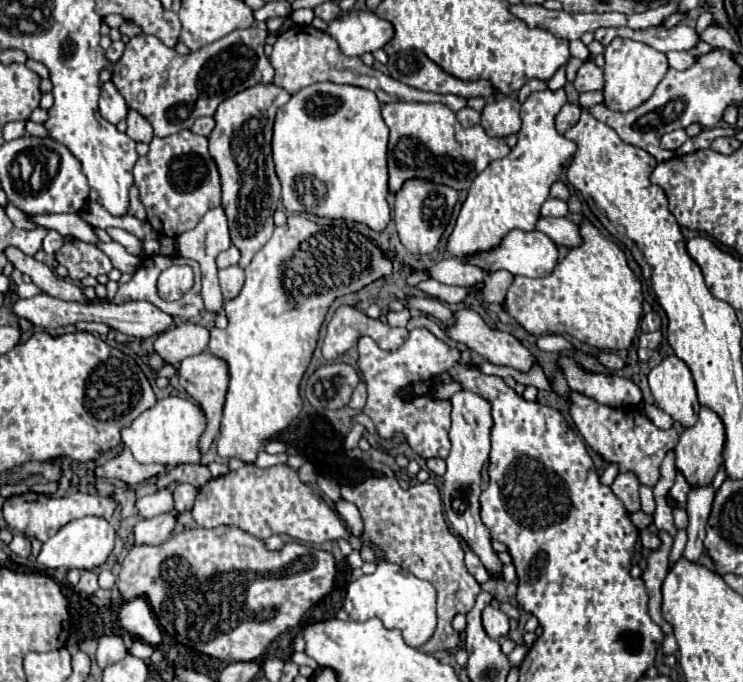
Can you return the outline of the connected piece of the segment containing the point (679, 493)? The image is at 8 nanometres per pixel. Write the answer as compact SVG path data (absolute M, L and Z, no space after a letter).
M677 472L677 476L675 476L675 484L673 484L673 488L669 490L669 496L671 496L677 504L685 506L687 492L689 492L689 482L683 478L683 474L681 474L681 472Z

